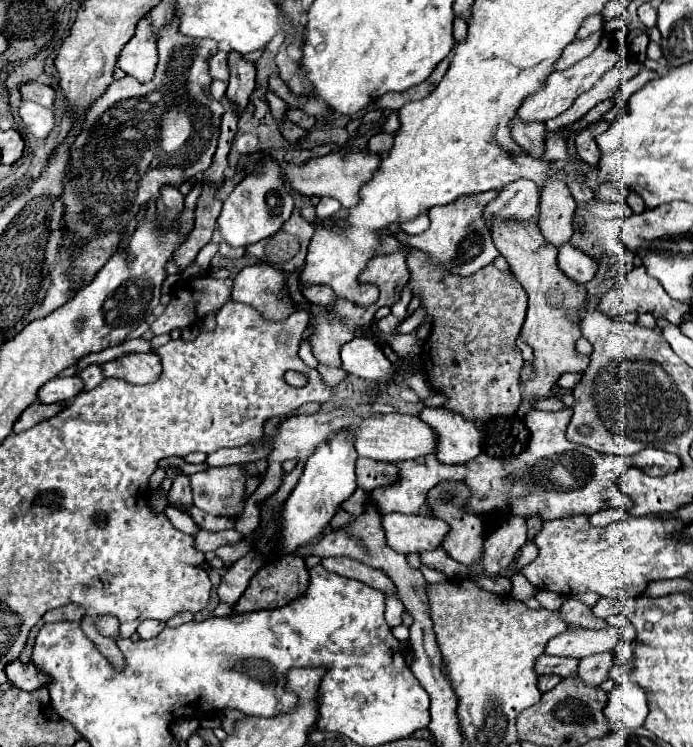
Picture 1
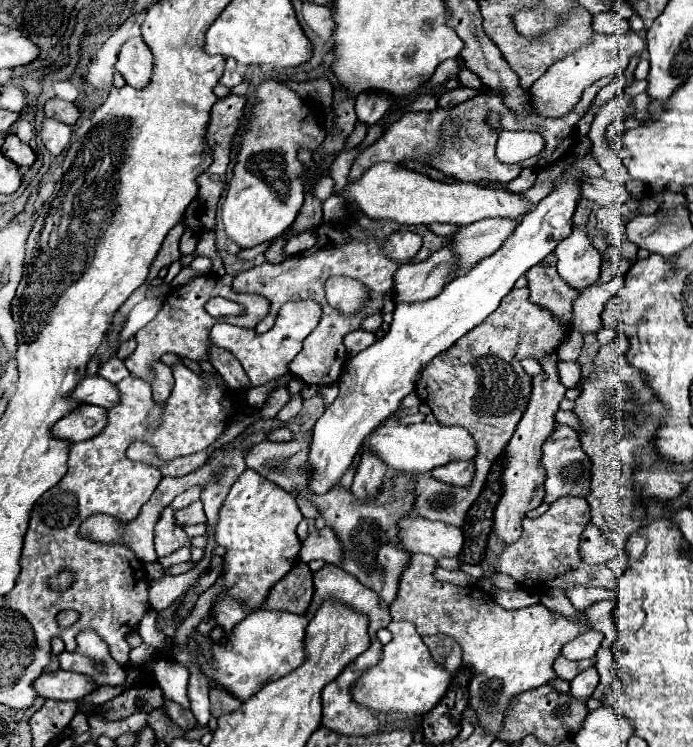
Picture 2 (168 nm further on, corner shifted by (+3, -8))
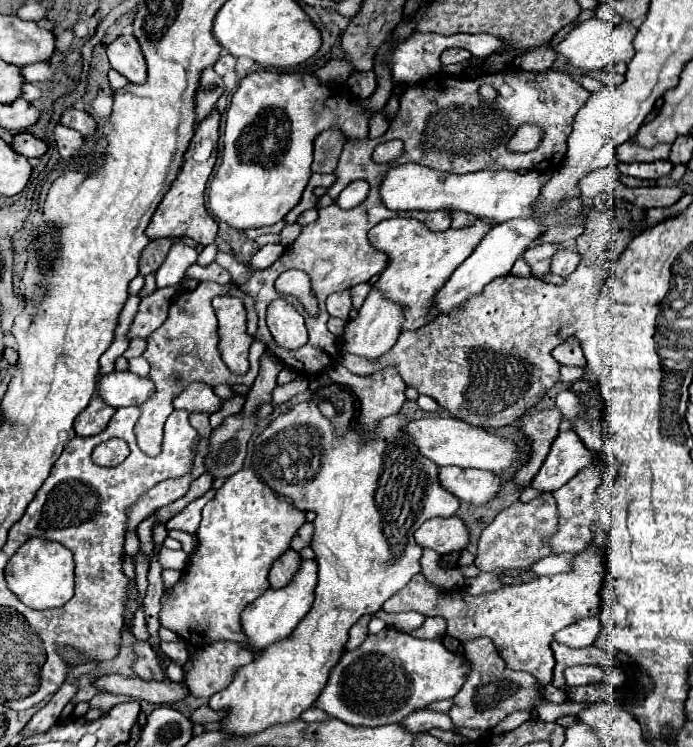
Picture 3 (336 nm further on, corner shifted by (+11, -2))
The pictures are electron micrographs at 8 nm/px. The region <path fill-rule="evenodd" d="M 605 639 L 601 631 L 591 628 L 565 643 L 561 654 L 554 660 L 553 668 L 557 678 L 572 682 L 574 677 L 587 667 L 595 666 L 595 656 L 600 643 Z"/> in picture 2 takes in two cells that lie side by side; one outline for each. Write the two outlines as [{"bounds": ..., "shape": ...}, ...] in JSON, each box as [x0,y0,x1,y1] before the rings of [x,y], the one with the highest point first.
[{"bounds":[561,628,605,661],"shape":[[[591,628],[580,633],[572,641],[565,643],[565,647],[561,649],[561,654],[573,661],[583,659],[593,659],[596,656],[598,648],[601,648],[600,643],[605,639],[601,631]]]},{"bounds":[553,654,595,682],"shape":[[[562,654],[558,655],[553,663],[554,672],[557,674],[557,678],[568,682],[572,682],[580,671],[584,671],[587,667],[592,666],[595,666],[595,658],[573,661],[566,659]]]}]

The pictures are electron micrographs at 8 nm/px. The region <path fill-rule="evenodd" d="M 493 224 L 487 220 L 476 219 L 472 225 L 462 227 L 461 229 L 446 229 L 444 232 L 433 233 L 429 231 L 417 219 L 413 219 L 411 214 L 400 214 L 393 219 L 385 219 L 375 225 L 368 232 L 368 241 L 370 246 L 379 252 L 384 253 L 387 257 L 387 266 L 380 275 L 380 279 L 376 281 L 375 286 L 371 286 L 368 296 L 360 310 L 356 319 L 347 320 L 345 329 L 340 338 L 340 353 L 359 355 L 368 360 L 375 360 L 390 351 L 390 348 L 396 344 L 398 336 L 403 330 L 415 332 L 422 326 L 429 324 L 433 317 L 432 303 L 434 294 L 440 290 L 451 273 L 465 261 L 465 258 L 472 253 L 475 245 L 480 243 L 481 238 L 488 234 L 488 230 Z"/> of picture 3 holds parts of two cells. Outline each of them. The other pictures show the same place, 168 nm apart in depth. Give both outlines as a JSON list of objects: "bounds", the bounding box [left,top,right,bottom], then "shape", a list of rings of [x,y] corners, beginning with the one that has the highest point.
[{"bounds":[368,214,493,332],"shape":[[[400,214],[393,219],[385,219],[375,225],[371,231],[368,232],[368,241],[370,246],[379,252],[384,253],[387,257],[387,266],[380,275],[380,279],[376,281],[375,286],[380,288],[380,292],[385,293],[385,296],[392,302],[398,302],[405,308],[404,323],[402,323],[403,330],[415,332],[421,329],[422,326],[429,324],[433,317],[432,303],[434,294],[440,290],[451,273],[465,261],[465,258],[472,253],[475,245],[480,243],[481,238],[488,234],[488,230],[492,228],[493,224],[487,220],[476,219],[472,225],[462,227],[461,229],[446,229],[444,232],[433,233],[429,231],[417,219],[413,219],[411,214]]]},{"bounds":[340,286,405,360],"shape":[[[371,286],[368,296],[356,319],[347,320],[345,329],[340,338],[340,353],[359,355],[368,360],[375,360],[390,351],[396,344],[398,336],[403,332],[405,308],[398,302],[389,300],[385,293],[380,292],[377,286]]]}]

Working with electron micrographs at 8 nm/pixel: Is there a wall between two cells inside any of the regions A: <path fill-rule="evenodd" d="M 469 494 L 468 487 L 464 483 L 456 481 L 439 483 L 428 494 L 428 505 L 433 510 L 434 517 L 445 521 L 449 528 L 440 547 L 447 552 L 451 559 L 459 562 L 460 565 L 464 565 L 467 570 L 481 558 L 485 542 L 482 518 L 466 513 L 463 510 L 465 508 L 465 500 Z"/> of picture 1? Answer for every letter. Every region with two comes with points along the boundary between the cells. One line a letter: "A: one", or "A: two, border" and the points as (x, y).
A: one

